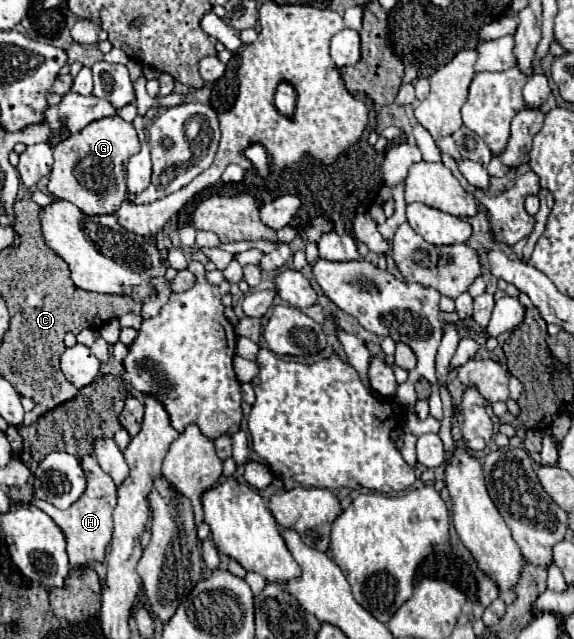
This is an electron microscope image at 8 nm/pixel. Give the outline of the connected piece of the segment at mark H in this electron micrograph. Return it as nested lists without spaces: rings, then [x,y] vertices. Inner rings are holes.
[[[92,455],[84,457],[82,467],[84,467],[86,481],[88,481],[86,493],[70,509],[60,511],[54,505],[46,503],[46,511],[44,511],[60,525],[60,529],[66,535],[66,541],[68,541],[66,551],[68,551],[72,569],[80,567],[80,565],[92,565],[92,563],[104,559],[106,545],[112,537],[112,511],[116,507],[116,485],[112,481],[112,477],[108,473],[104,473],[100,469],[100,465],[96,465],[96,457],[92,457]]]

